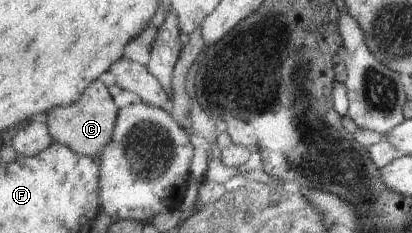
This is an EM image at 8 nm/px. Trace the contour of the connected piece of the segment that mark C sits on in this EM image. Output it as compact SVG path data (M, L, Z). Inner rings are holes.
M97 79L85 89L77 103L52 108L46 114L46 120L55 143L64 144L81 155L95 157L95 154L102 153L105 147L112 142L120 109L112 92L101 80Z

